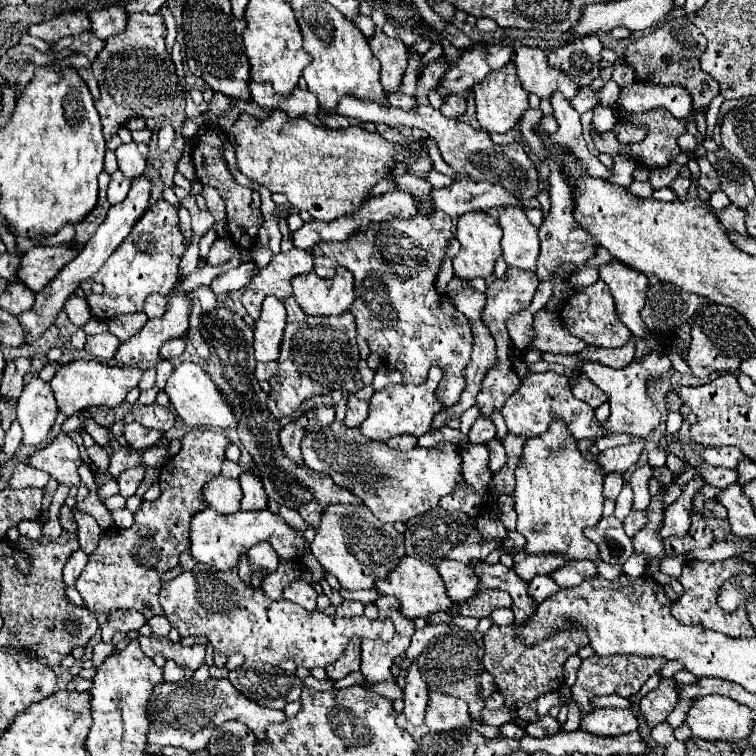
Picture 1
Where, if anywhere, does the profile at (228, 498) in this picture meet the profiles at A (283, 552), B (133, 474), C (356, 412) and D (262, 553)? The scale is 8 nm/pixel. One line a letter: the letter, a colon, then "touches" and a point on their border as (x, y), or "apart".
A: touches (222, 513)
B: apart
C: apart
D: apart

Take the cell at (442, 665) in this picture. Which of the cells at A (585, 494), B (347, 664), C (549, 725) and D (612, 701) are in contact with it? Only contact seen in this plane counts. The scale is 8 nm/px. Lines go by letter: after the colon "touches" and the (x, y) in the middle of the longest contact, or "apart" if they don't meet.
A: apart
B: apart
C: apart
D: apart

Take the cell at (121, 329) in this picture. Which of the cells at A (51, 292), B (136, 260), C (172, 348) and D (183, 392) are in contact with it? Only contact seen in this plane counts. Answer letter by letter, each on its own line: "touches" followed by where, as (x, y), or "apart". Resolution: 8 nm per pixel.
A: apart
B: touches (123, 314)
C: apart
D: apart

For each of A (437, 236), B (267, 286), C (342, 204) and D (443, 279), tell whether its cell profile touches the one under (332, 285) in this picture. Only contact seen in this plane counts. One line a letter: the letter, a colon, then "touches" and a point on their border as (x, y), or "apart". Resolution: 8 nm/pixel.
A: touches (333, 275)
B: touches (294, 278)
C: apart
D: apart

